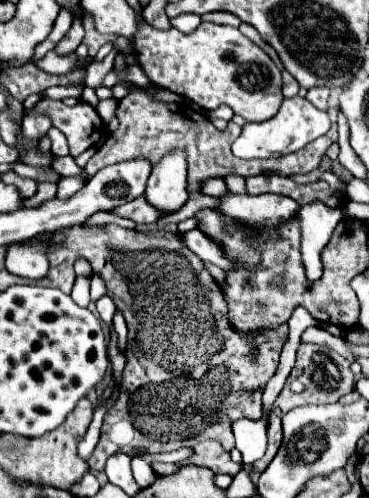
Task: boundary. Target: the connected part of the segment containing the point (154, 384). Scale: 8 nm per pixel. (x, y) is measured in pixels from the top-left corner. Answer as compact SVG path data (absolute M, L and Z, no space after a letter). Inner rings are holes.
M73 225L69 227L67 231L61 231L61 233L53 233L49 243L47 243L47 259L49 259L49 277L47 279L41 279L39 285L43 287L53 287L53 289L61 289L63 293L71 293L73 285L75 283L76 274L74 271L74 264L77 259L87 259L93 267L93 273L103 277L105 281L105 287L107 287L107 293L115 299L115 307L123 313L125 321L127 321L127 327L129 327L129 339L127 339L127 365L121 373L121 385L119 385L119 397L117 401L113 403L113 407L107 409L105 413L105 419L103 419L103 427L101 427L101 439L95 447L95 451L91 453L89 457L89 467L91 469L97 469L97 471L103 471L105 467L105 461L109 455L113 453L127 453L127 455L135 455L139 451L145 451L145 453L167 453L167 451L175 451L175 449L181 449L181 447L193 447L195 443L207 439L207 437L213 437L213 439L219 439L223 443L223 447L227 451L231 451L235 447L235 439L233 439L233 431L231 431L231 425L233 421L241 419L241 417L247 417L247 419L253 419L253 421L259 421L263 417L261 413L261 391L265 387L265 383L273 377L277 365L279 365L279 353L281 353L281 347L283 343L287 341L288 337L288 325L287 323L275 327L275 329L261 329L260 331L253 331L253 333L239 333L237 329L231 327L229 323L229 315L227 315L227 303L225 303L225 297L223 297L223 291L219 287L219 283L211 277L211 273L207 271L205 263L193 253L189 251L189 247L183 243L181 235L179 233L165 233L165 231L149 231L149 233L141 233L141 231L135 231L135 229L123 229L119 225L93 225L93 227L83 227L83 225ZM185 257L189 261L193 261L193 265L185 265Z

